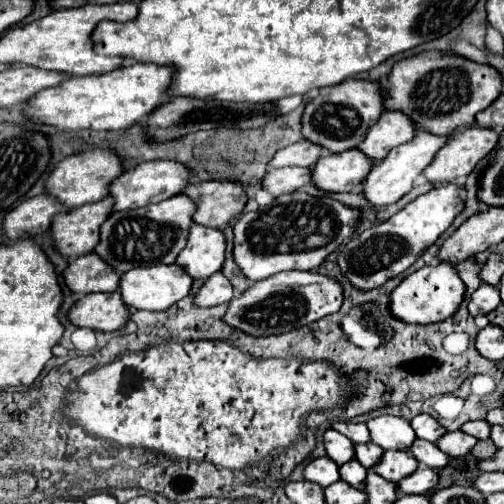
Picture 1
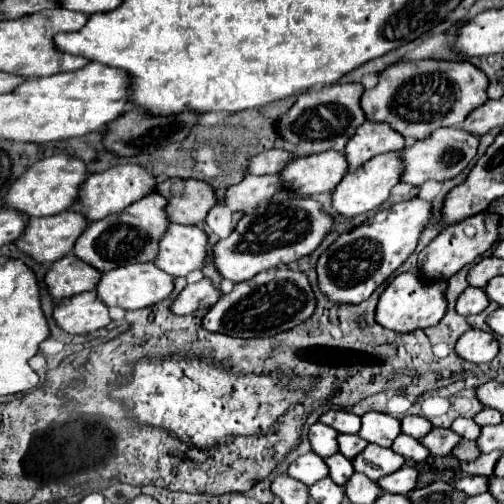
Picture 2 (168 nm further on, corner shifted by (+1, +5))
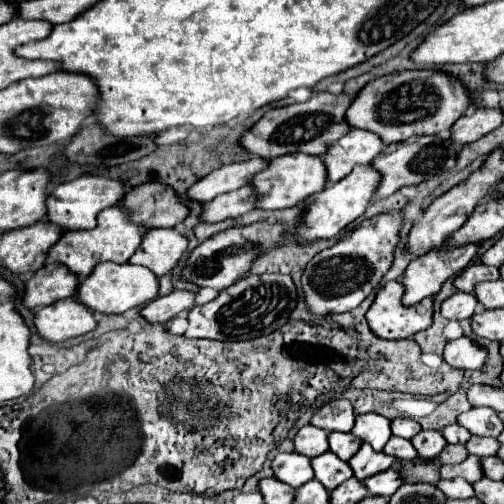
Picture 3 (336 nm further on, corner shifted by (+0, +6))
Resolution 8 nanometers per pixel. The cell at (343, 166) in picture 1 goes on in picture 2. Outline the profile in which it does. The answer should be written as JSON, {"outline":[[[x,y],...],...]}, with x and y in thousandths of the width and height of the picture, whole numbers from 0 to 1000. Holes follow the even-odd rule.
{"outline":[[[643,302],[607,313],[583,313],[556,341],[563,373],[587,381],[591,389],[623,389],[639,381],[659,381],[675,353],[687,345],[683,306]]]}

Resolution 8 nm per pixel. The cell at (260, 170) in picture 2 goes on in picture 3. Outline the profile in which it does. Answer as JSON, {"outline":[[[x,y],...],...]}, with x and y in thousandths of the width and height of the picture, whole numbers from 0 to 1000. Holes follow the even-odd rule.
{"outline":[[[498,312],[478,323],[446,327],[438,335],[427,335],[399,359],[391,359],[383,371],[375,371],[371,383],[379,395],[411,403],[438,383],[454,383],[482,367],[494,367],[494,359],[510,343],[518,343],[518,335],[530,335],[530,327],[534,327],[534,315],[522,315],[522,312]]]}

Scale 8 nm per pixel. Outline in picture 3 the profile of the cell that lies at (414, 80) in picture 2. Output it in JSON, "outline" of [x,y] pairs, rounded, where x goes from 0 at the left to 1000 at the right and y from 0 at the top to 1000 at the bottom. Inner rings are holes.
{"outline":[[[855,137],[792,141],[748,153],[712,181],[708,196],[688,216],[688,244],[696,252],[728,256],[752,268],[764,288],[776,288],[823,268],[887,264],[931,208],[931,177],[899,149]]]}

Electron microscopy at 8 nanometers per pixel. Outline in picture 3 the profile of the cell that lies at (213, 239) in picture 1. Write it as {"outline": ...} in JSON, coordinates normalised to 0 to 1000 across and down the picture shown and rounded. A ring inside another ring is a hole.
{"outline":[[[296,454],[260,522],[300,534],[308,546],[339,542],[375,490],[375,474],[351,454]]]}

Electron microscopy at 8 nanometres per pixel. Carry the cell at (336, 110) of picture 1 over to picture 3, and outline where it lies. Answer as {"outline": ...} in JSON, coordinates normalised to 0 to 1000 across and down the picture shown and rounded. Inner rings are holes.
{"outline":[[[621,181],[613,200],[605,204],[581,204],[569,212],[530,220],[522,236],[482,268],[478,288],[502,308],[514,308],[526,315],[546,315],[554,308],[573,308],[585,300],[645,312],[653,288],[696,260],[692,244],[685,240],[685,224],[696,204],[700,204],[700,192],[688,188],[685,181],[677,185]]]}

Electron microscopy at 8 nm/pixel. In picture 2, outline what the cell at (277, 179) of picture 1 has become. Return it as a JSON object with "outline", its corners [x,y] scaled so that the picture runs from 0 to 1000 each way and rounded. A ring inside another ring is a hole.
{"outline":[[[488,349],[476,365],[456,369],[444,385],[444,405],[460,421],[496,421],[516,401],[528,401],[560,373],[556,349]]]}

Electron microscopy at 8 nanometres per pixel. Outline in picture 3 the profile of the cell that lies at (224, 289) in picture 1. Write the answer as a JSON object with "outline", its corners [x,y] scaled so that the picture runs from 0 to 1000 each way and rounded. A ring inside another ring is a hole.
{"outline":[[[347,573],[343,581],[327,585],[327,589],[312,589],[296,605],[288,605],[280,625],[304,641],[331,641],[335,633],[351,629],[355,621],[363,621],[379,609],[387,609],[387,581],[367,577],[367,573],[363,577]]]}

